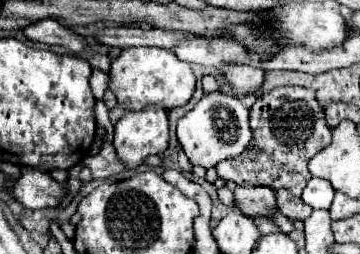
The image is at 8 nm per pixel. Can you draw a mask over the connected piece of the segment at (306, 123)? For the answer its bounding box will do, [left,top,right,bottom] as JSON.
[218,87,332,195]

